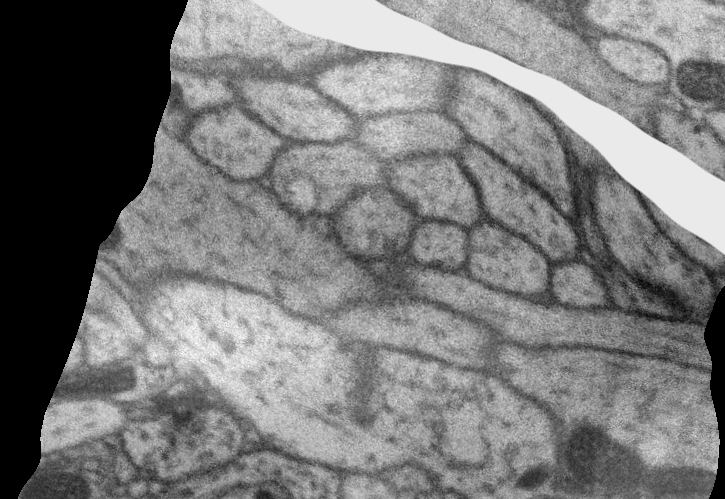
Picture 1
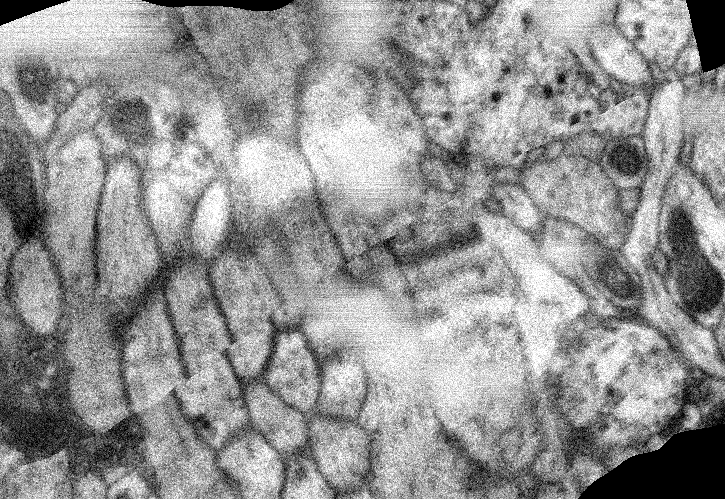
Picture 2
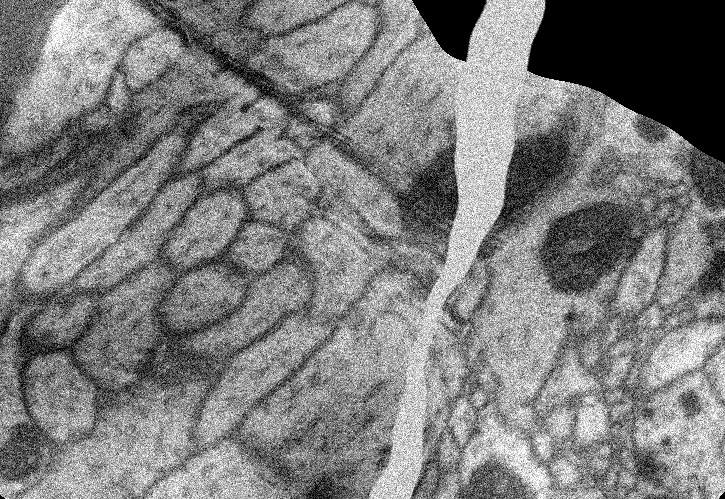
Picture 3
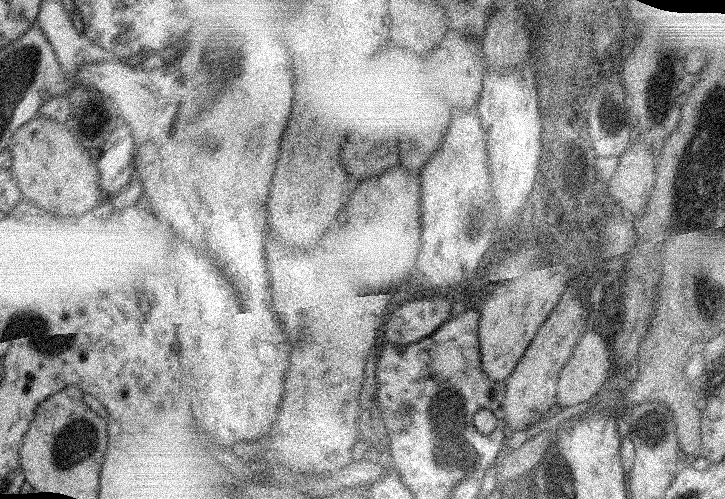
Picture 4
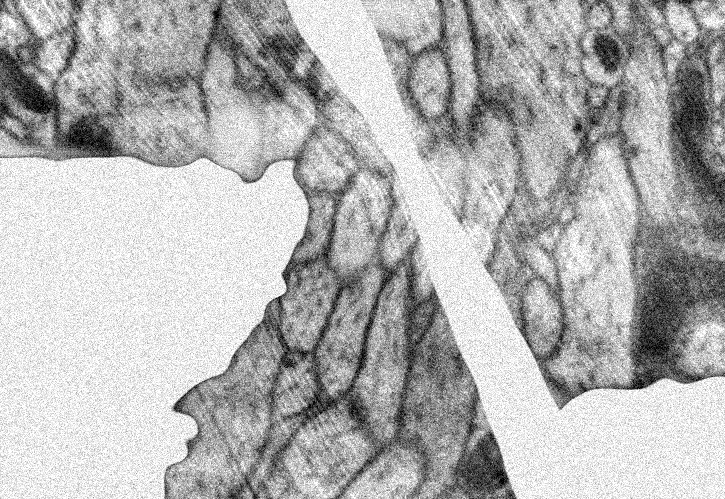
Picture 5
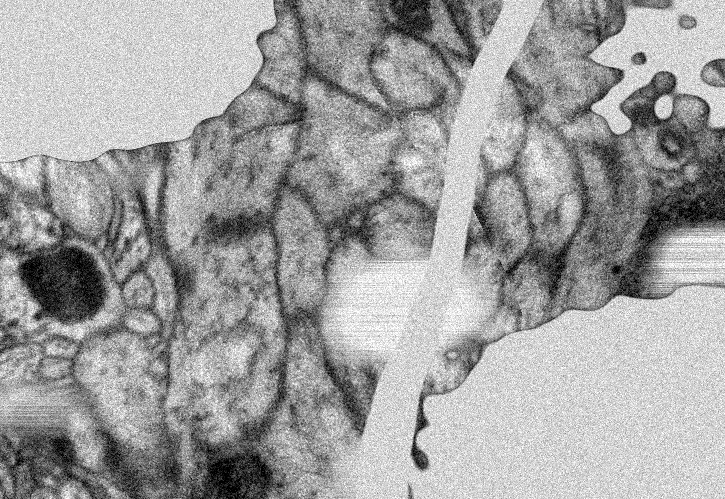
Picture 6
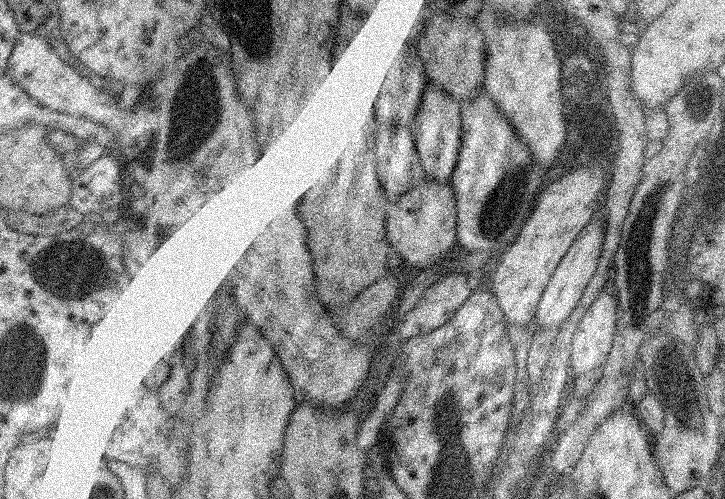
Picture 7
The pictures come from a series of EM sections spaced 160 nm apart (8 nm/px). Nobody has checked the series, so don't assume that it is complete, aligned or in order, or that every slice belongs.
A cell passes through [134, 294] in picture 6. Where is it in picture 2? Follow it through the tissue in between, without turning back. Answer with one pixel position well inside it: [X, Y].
[518, 206]

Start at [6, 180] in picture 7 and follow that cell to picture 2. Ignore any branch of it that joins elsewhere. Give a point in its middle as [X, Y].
[577, 190]

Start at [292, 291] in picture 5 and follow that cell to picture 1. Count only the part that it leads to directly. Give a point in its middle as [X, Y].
[505, 258]

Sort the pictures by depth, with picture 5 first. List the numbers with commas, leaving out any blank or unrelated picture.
5, 3, 6, 1, 2, 4, 7

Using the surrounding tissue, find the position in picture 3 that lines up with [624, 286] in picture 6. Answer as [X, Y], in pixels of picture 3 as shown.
[75, 121]

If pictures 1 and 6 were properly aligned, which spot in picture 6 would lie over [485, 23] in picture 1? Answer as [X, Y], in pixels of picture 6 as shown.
[605, 239]

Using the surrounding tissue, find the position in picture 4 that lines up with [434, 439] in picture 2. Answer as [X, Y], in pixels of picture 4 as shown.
[309, 19]

